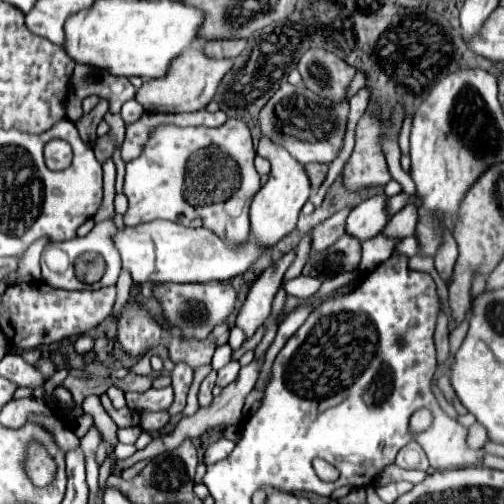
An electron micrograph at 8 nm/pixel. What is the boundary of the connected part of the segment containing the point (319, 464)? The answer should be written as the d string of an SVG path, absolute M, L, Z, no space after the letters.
M313 460L313 468L317 476L325 482L334 482L339 477L339 471L324 460Z

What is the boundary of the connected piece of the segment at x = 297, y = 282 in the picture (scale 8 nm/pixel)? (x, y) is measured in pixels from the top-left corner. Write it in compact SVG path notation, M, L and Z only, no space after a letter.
M296 276L284 284L286 294L298 296L298 298L310 298L318 292L318 288L320 288L320 282L316 278L308 278L308 276Z

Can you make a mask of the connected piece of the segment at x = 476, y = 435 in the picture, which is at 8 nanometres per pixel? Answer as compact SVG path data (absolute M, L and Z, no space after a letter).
M472 424L468 428L468 446L472 446L472 448L478 450L478 448L484 446L486 440L488 440L488 436L486 436L486 432L484 432L484 428L480 424Z

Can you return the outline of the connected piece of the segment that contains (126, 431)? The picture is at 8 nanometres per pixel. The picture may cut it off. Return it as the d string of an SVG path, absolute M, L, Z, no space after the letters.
M120 428L118 430L118 440L122 444L134 444L136 438L140 436L140 432L142 432L142 428Z

